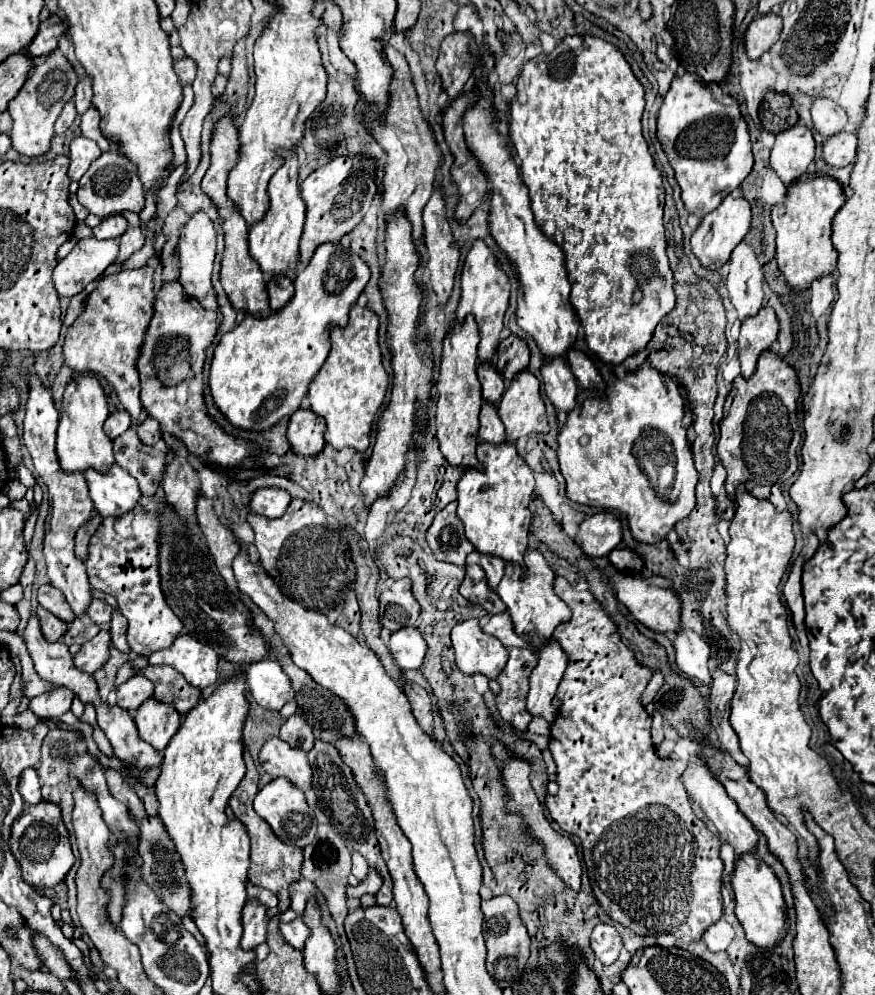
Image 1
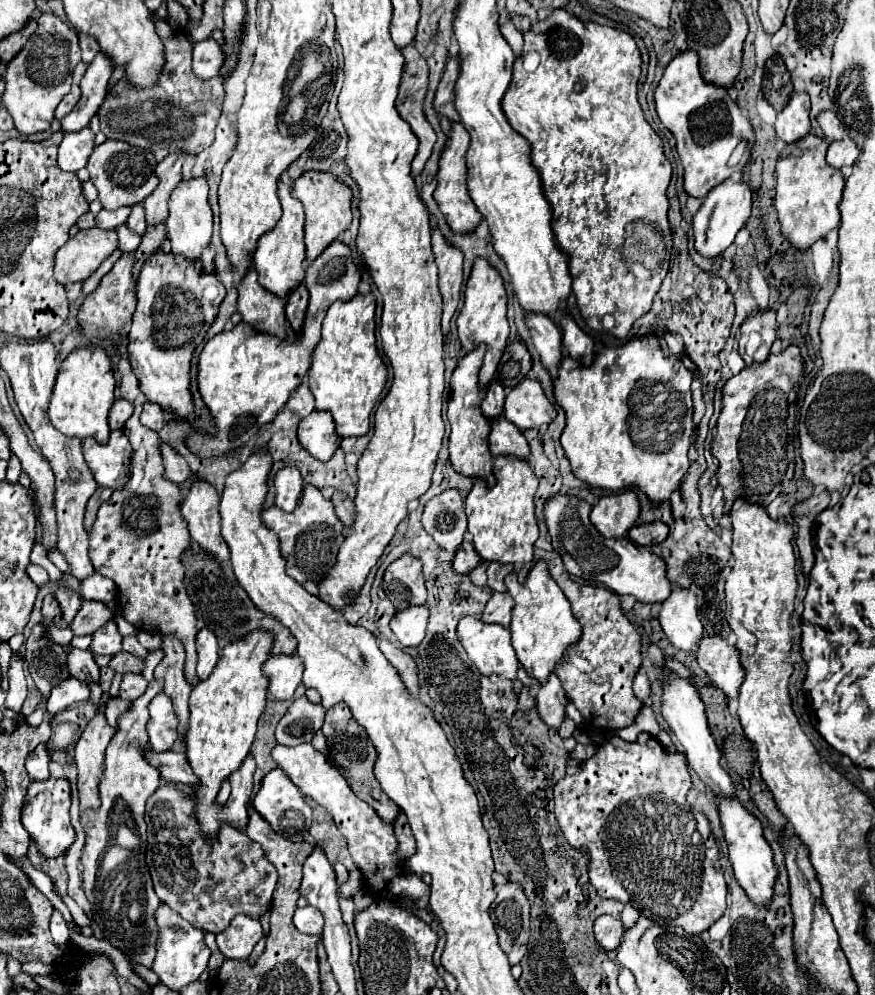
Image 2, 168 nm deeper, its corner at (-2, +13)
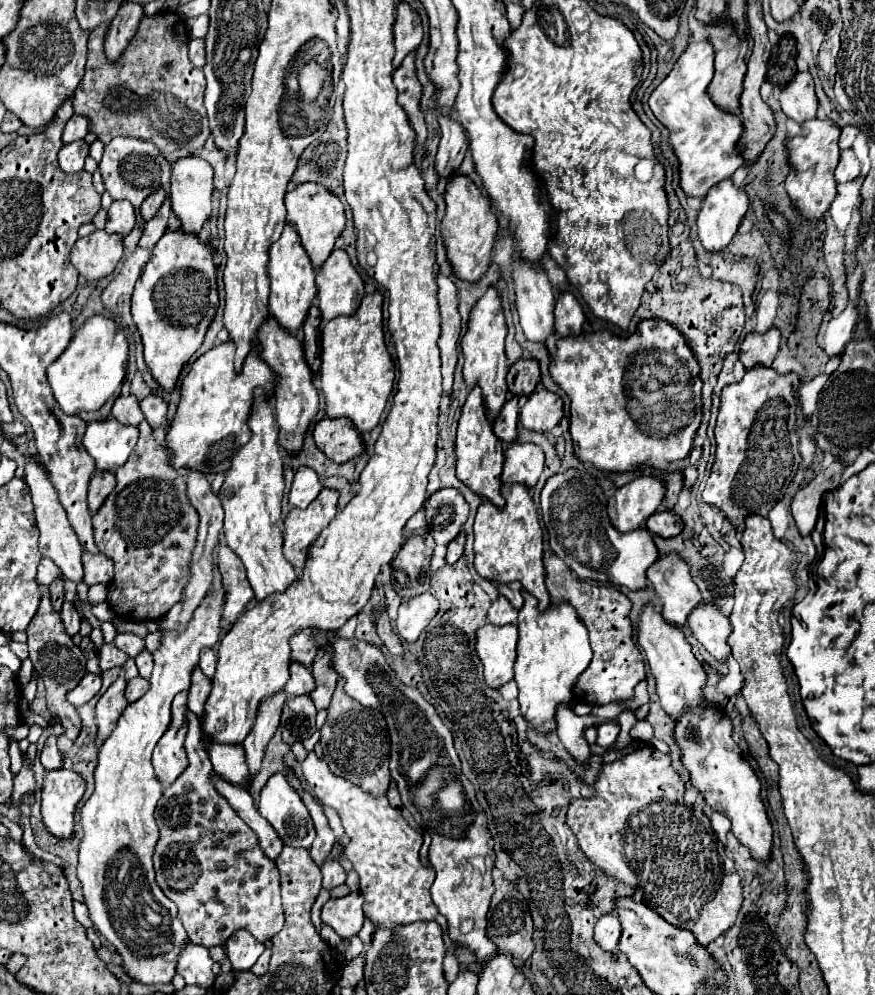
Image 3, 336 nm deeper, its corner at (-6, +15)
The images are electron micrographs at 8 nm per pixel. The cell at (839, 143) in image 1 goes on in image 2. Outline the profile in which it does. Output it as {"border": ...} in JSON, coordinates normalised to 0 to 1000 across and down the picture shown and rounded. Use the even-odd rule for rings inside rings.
{"border":[[[961,139],[959,143],[950,143],[947,151],[945,151],[945,165],[950,165],[952,169],[961,169],[961,167],[973,167],[982,157],[982,149],[977,147],[975,139]]]}

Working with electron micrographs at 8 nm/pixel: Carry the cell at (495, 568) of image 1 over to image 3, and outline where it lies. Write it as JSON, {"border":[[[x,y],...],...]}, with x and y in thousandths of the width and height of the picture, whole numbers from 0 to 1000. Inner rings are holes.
{"border":[[[593,585],[570,587],[570,597],[577,599],[586,611],[591,611],[591,613],[598,611],[598,599],[595,599],[595,587]]]}

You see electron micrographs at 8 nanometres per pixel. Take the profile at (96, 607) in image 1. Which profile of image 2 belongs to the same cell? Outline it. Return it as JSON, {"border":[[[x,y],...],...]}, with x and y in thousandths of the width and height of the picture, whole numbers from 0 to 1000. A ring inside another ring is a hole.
{"border":[[[106,577],[104,581],[93,585],[93,599],[97,603],[118,605],[118,607],[127,609],[129,613],[134,613],[134,591],[131,591],[129,583],[118,581],[113,577]]]}

